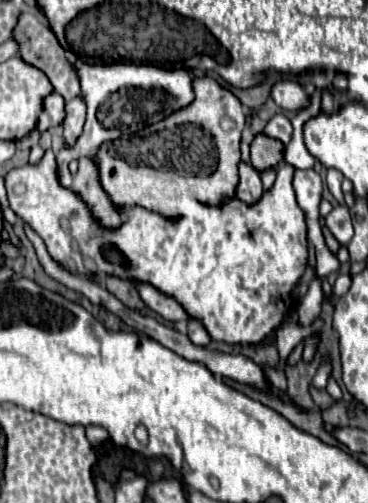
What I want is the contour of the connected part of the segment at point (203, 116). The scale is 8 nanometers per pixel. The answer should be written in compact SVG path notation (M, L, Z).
M212 77L194 79L192 89L194 101L184 111L174 111L168 119L148 125L136 135L104 143L92 157L98 165L100 185L116 209L138 205L166 219L180 219L190 201L218 207L236 195L244 109Z

